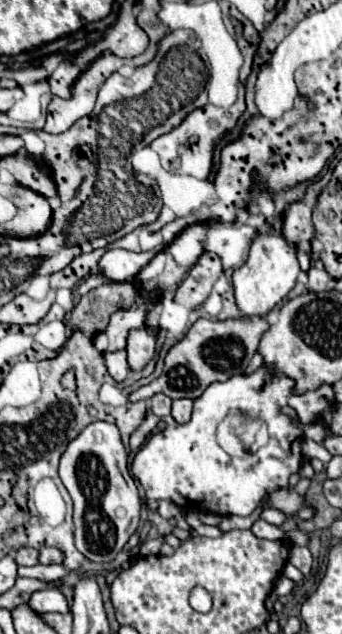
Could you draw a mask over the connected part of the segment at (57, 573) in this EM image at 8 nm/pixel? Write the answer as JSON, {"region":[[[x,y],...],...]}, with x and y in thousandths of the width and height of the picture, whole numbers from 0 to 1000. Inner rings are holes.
{"region":[[[99,891],[99,894],[53,894],[58,910],[105,910],[129,916],[164,916],[193,910],[205,901],[187,891]]]}

